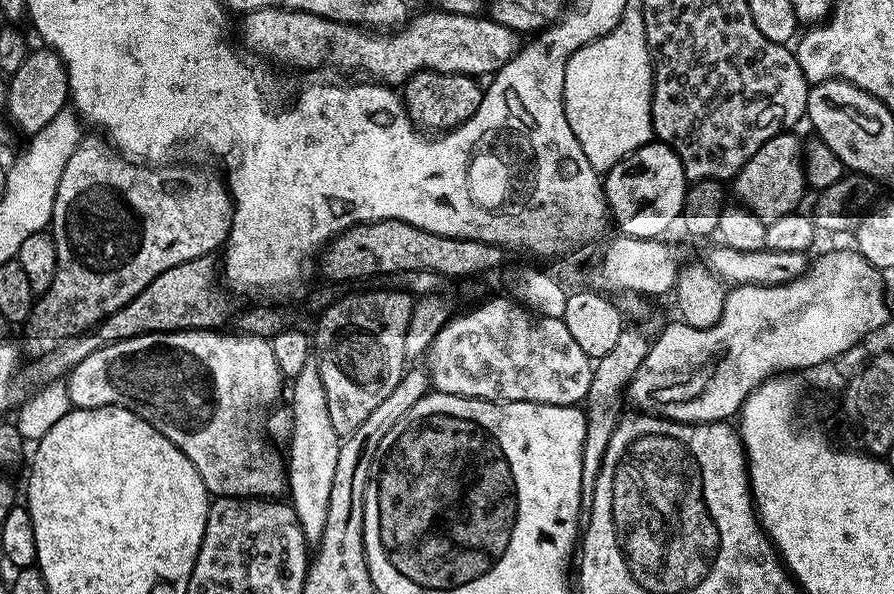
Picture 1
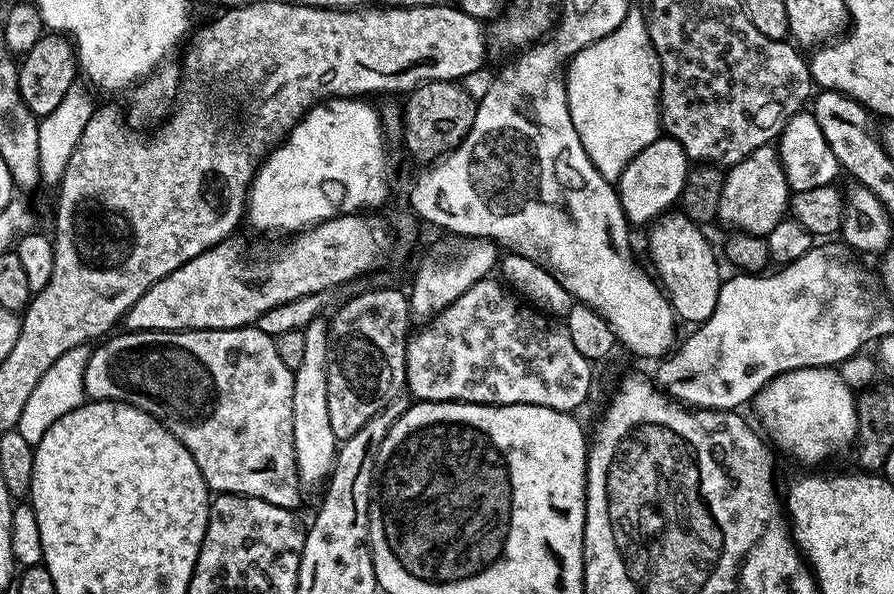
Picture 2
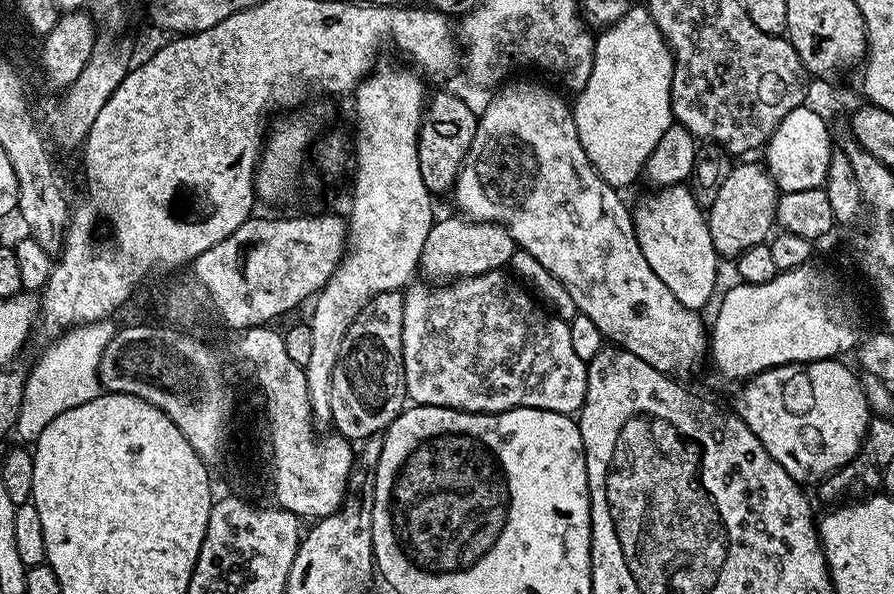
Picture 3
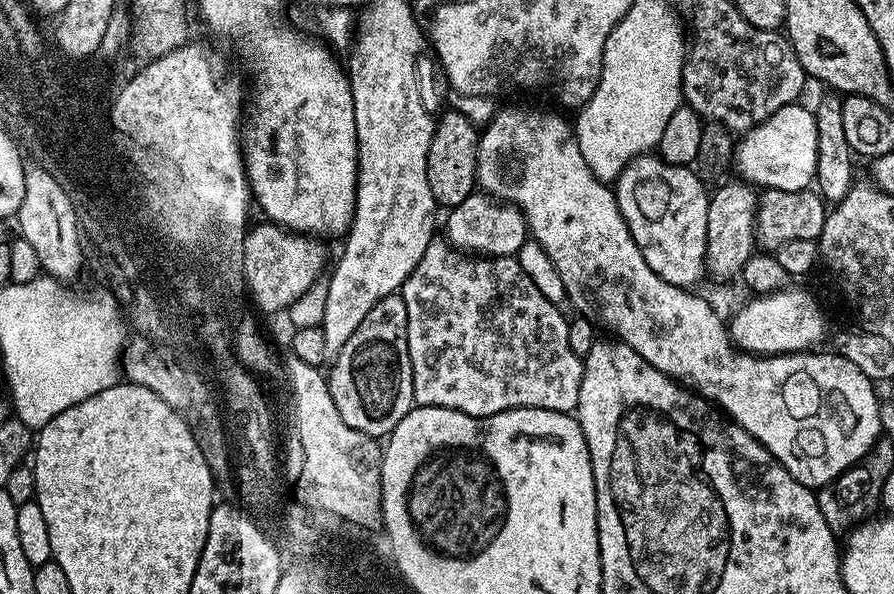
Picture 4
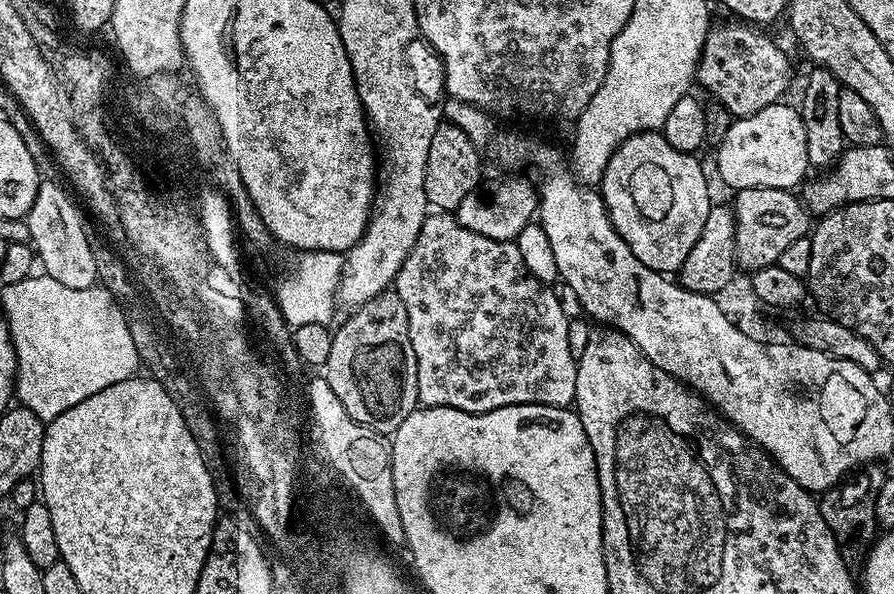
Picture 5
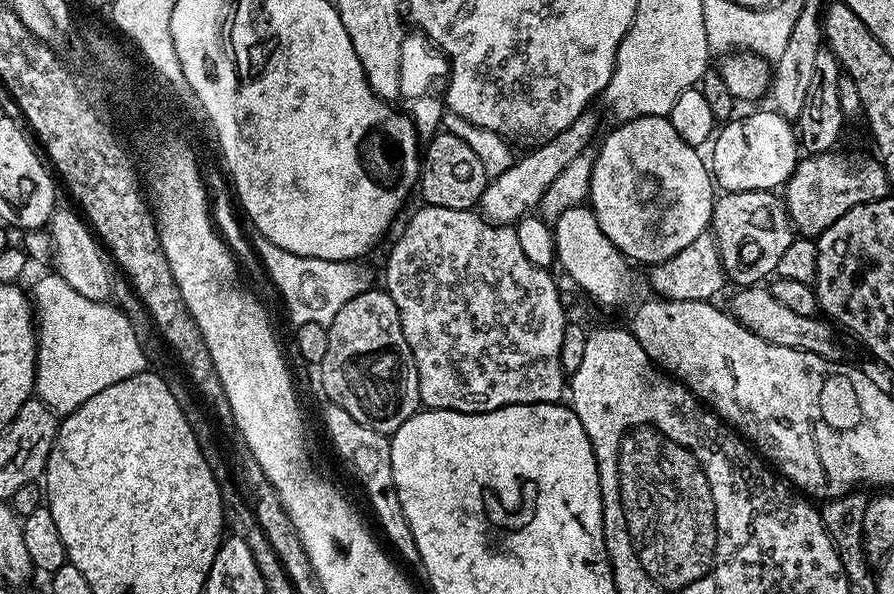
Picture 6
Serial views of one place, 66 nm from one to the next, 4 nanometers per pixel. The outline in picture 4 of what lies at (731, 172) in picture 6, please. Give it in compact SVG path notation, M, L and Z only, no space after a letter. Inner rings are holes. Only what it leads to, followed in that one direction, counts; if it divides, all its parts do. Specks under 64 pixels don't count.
M797 102L782 106L776 110L764 123L754 127L745 133L737 143L736 154L734 157L735 167L739 168L743 181L758 187L778 190L802 190L813 185L817 170L817 120L815 113L802 106L803 103Z

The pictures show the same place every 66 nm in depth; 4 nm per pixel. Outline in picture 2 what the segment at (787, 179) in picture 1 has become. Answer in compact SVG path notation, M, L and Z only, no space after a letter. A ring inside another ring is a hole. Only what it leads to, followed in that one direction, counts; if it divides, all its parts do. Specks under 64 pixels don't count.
M763 144L754 154L727 169L722 186L719 223L729 224L737 233L767 238L778 222L790 212L790 189L780 162L779 151L772 144Z

